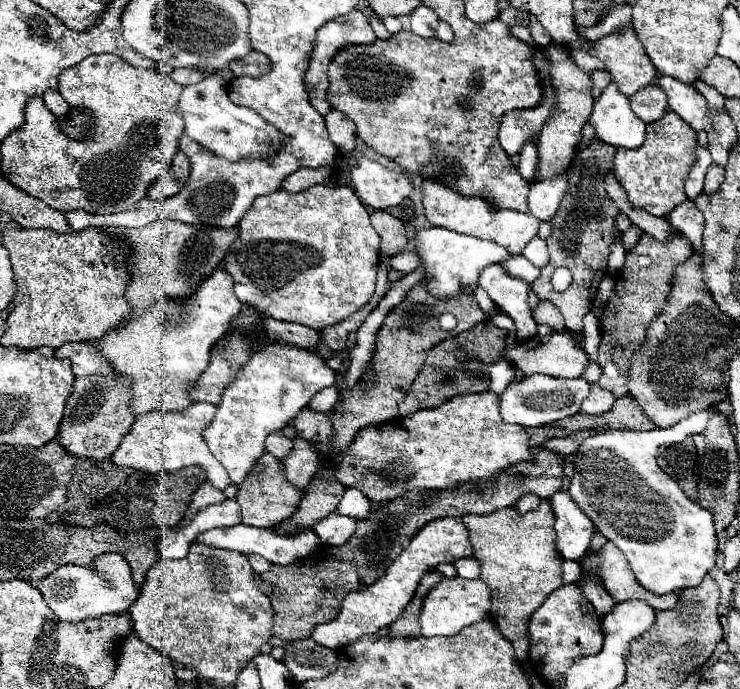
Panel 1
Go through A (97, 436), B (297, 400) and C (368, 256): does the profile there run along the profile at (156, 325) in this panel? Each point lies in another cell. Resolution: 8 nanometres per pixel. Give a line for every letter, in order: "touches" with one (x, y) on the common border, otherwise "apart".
A: touches (130, 394)
B: touches (234, 317)
C: touches (232, 285)

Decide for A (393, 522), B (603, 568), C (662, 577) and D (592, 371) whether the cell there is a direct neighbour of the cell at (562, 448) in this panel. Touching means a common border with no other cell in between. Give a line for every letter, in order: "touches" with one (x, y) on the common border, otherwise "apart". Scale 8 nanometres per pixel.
A: touches (553, 451)
B: apart
C: touches (585, 439)
D: apart

